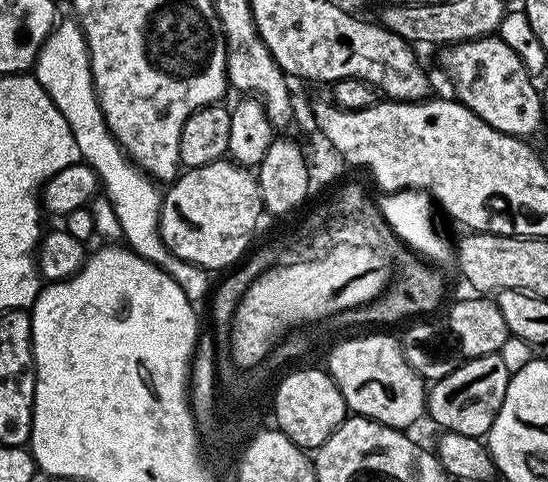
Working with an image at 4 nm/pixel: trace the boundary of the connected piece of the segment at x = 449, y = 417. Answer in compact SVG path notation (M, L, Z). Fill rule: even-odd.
M483 356L473 360L465 359L464 364L457 363L446 378L435 381L426 392L426 412L437 424L437 429L458 434L470 434L481 438L487 437L494 426L494 418L498 418L498 410L502 410L502 402L506 398L508 372L502 358Z

